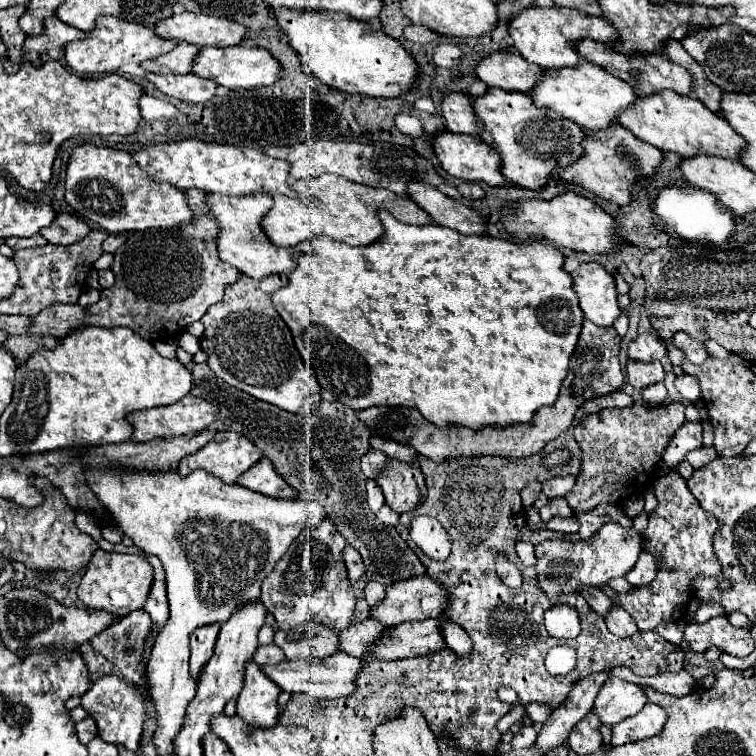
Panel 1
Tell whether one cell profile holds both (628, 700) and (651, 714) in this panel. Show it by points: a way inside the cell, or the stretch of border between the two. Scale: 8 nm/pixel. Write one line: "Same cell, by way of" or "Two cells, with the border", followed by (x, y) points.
Two cells, with the border (612, 726), (624, 719), (628, 719), (628, 717), (633, 717), (649, 702)

